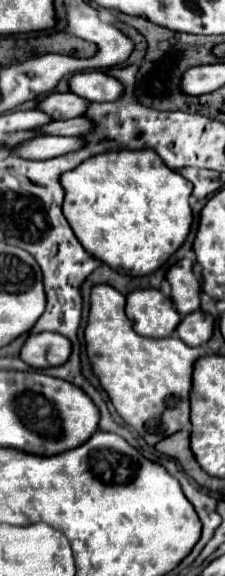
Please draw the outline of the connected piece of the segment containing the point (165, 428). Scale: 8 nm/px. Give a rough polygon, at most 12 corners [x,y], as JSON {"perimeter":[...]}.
{"perimeter":[[90,290],[90,368],[148,444],[190,424],[204,348],[138,336],[124,296]]}

